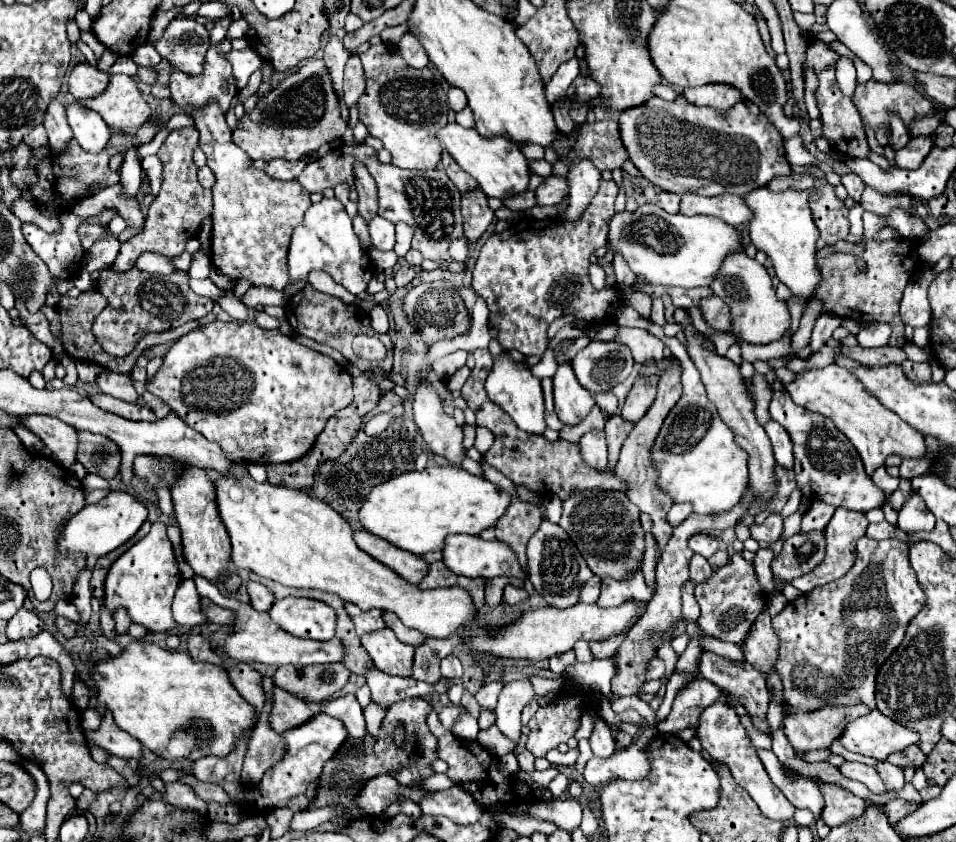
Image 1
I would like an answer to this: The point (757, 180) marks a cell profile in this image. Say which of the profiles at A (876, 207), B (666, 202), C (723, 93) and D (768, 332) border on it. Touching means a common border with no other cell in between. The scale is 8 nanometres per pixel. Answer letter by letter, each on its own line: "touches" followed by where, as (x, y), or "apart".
A: apart
B: touches (671, 192)
C: touches (707, 105)
D: apart

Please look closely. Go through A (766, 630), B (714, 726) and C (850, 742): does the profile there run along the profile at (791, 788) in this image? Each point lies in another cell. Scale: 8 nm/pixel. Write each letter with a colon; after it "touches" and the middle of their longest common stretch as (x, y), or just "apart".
A: apart
B: touches (773, 782)
C: apart

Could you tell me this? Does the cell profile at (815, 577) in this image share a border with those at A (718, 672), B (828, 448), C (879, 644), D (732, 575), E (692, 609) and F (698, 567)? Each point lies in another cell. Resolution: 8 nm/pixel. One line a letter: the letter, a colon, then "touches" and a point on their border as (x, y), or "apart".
A: apart
B: touches (851, 510)
C: touches (844, 574)
D: apart
E: apart
F: apart

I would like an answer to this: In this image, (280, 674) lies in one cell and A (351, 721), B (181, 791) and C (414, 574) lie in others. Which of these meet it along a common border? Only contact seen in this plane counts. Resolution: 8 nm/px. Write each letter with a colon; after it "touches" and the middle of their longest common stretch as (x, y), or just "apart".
A: touches (328, 700)
B: apart
C: apart

